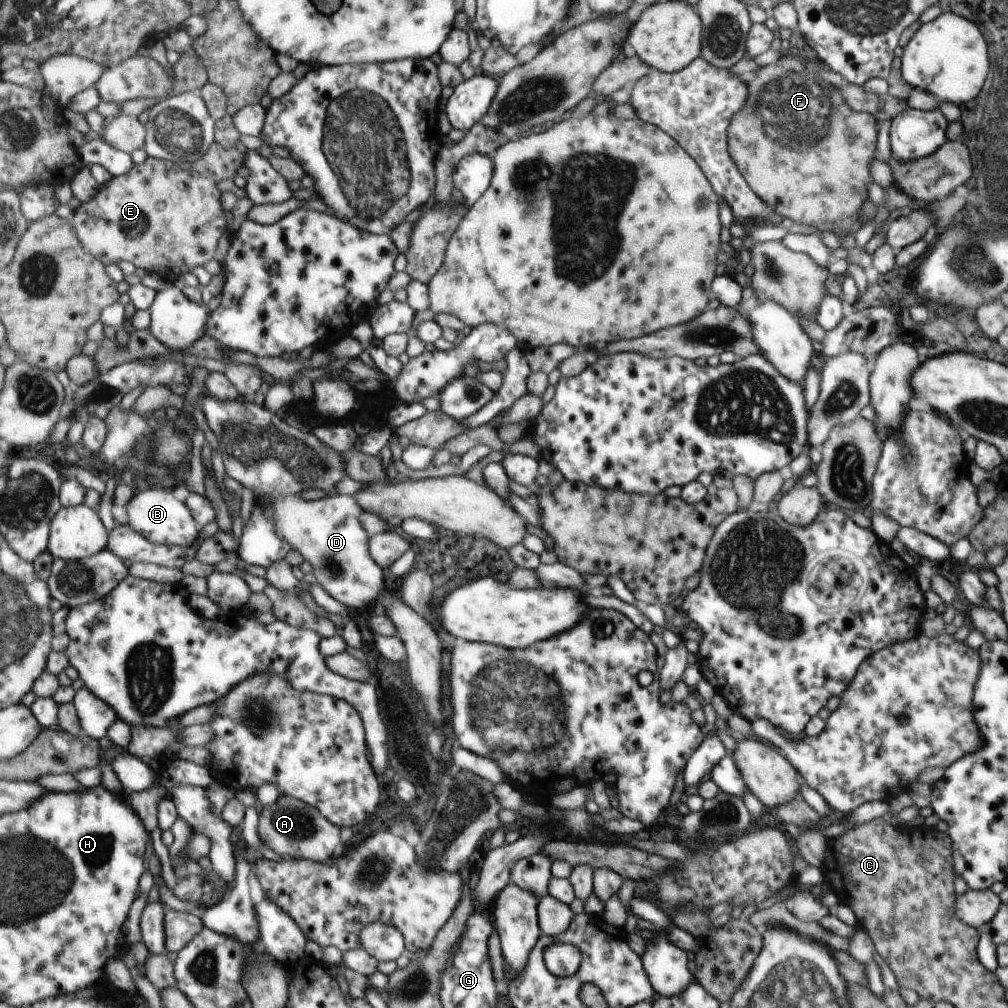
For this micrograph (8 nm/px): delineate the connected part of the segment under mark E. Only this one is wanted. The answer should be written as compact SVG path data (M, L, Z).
M215 141L213 146L209 149L209 152L203 156L203 158L197 159L195 162L178 162L172 159L161 159L153 156L148 156L145 161L139 164L135 164L134 167L124 175L113 177L113 180L100 189L97 196L91 200L91 202L84 202L79 205L70 217L73 226L76 227L77 234L80 236L81 242L84 243L85 250L89 250L91 254L96 255L107 266L115 266L115 262L119 260L126 260L131 262L137 268L143 268L148 273L159 273L164 278L167 278L169 272L171 274L185 274L187 272L193 273L198 266L207 264L209 260L215 258L215 252L217 252L217 246L219 246L219 240L223 234L229 234L227 232L227 223L225 222L225 212L223 212L223 206L221 206L221 192L219 192L219 182L235 178L237 170L244 166L245 151L244 147L233 146L233 148L226 148L223 144Z

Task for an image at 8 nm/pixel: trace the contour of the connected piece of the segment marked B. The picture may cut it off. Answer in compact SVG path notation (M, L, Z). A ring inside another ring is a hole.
M150 486L137 493L127 503L126 512L128 525L155 544L188 546L199 536L199 524L193 518L192 510L189 510L186 501L177 500L169 489L162 486Z

